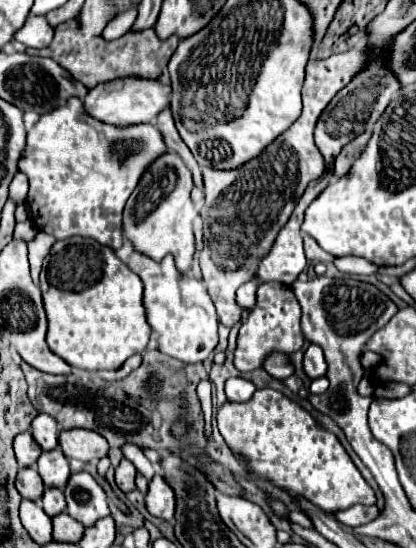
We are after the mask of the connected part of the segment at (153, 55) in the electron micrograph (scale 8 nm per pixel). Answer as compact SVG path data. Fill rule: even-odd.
M69 20L63 22L55 28L55 38L51 42L51 46L47 46L45 50L35 50L35 48L27 48L27 52L31 56L49 56L53 58L57 64L61 64L75 80L79 80L81 84L85 84L87 88L97 86L99 82L107 82L113 78L121 78L121 76L143 76L143 78L159 78L161 74L165 74L167 70L167 62L171 58L171 54L175 52L179 44L179 38L167 38L161 40L157 38L155 30L141 30L141 32L133 32L129 30L127 34L123 34L121 38L107 42L103 36L97 38L89 38L77 20Z

